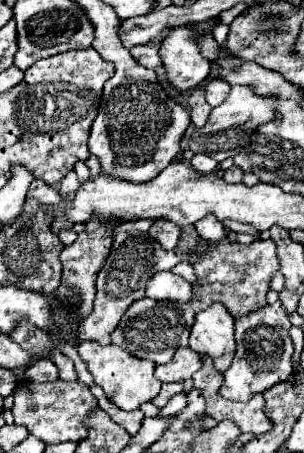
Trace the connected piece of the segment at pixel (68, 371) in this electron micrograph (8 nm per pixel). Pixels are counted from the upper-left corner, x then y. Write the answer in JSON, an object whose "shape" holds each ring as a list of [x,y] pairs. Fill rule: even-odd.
{"shape":[[[50,350],[48,352],[48,360],[52,360],[56,366],[58,366],[58,376],[62,378],[62,380],[70,380],[70,382],[74,382],[74,380],[78,380],[76,378],[76,372],[74,372],[74,362],[70,360],[70,358],[66,358],[62,352],[58,352],[58,350]]]}

